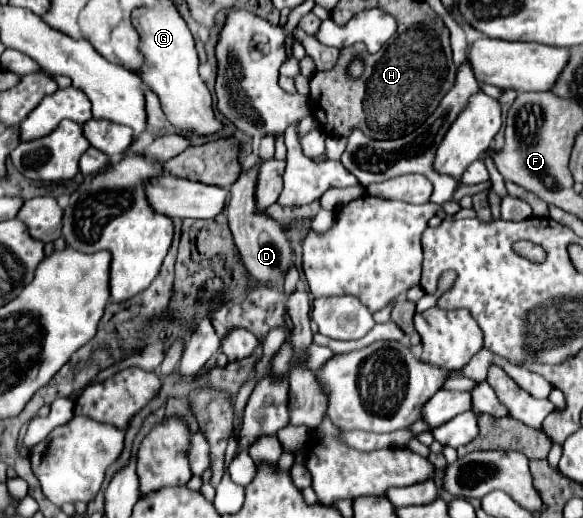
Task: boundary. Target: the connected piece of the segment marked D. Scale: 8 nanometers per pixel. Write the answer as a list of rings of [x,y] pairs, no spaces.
[[[252,168],[250,172],[240,174],[240,178],[232,184],[232,196],[226,208],[228,214],[228,224],[234,236],[234,244],[240,252],[240,258],[246,266],[246,270],[250,272],[252,278],[264,280],[266,278],[284,278],[288,266],[290,266],[290,256],[292,256],[292,248],[288,238],[284,236],[282,228],[268,218],[266,214],[256,214],[256,200],[254,200],[254,186],[256,186],[256,170]]]

